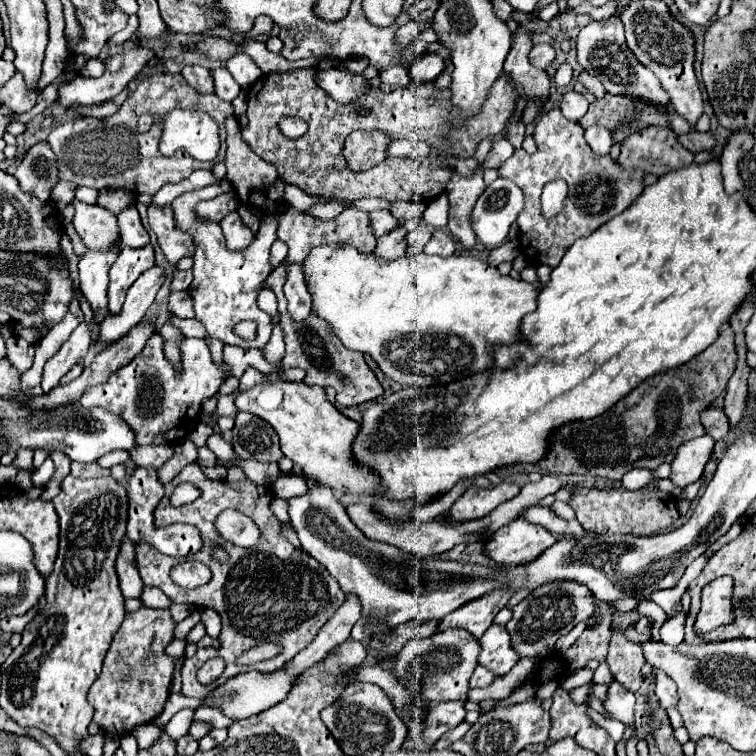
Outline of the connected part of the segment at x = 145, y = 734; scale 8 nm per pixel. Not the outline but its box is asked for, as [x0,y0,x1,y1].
[131,724,163,748]

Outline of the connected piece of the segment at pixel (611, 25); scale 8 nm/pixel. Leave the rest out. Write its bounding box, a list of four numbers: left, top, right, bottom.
[577,14,669,108]

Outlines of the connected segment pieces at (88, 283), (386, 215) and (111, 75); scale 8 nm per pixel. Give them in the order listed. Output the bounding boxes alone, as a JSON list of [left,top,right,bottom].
[[79,248,117,320],[369,210,399,238],[57,48,155,110]]

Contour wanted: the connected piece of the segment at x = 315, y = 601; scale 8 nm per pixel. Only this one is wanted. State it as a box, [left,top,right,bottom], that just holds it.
[135,464,343,700]

